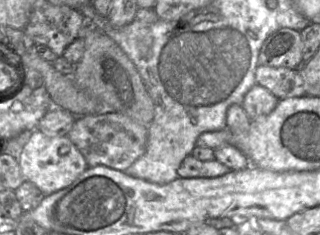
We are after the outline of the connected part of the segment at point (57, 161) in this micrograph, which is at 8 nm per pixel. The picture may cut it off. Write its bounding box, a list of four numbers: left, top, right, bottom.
[18,129,87,195]

